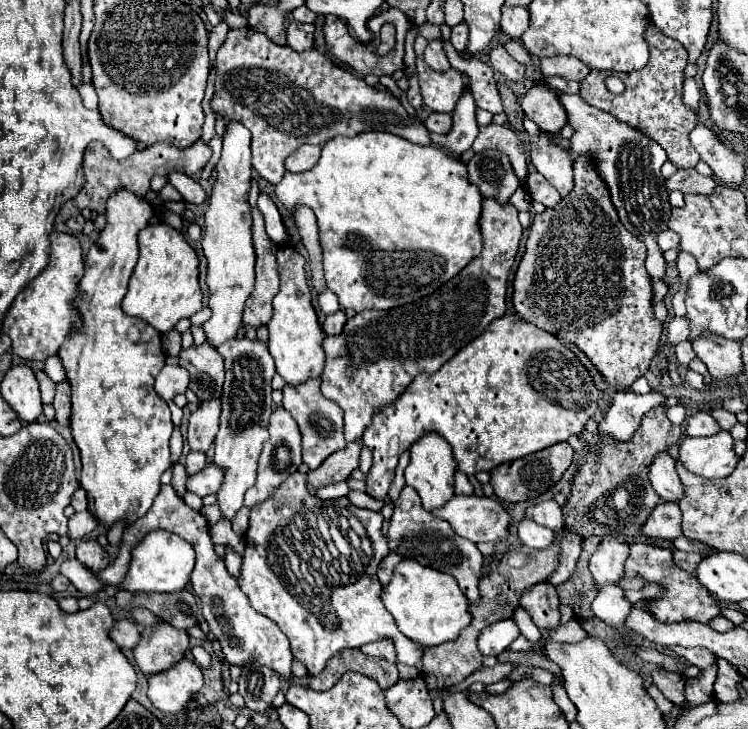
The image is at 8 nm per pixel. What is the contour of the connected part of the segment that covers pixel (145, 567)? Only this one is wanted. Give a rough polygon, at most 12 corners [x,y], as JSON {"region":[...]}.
{"region":[[153,531],[133,549],[119,587],[131,593],[181,591],[193,547]]}

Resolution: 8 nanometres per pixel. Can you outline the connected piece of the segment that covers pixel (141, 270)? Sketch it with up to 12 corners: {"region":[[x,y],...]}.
{"region":[[167,223],[139,231],[121,309],[159,333],[203,305],[199,259]]}

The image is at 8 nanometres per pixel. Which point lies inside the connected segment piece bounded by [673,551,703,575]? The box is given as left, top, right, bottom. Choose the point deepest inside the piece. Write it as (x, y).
(688, 562)

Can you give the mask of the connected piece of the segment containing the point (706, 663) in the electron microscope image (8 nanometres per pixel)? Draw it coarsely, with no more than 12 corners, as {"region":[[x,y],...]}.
{"region":[[669,647],[699,669],[713,667],[717,655],[709,649]]}

